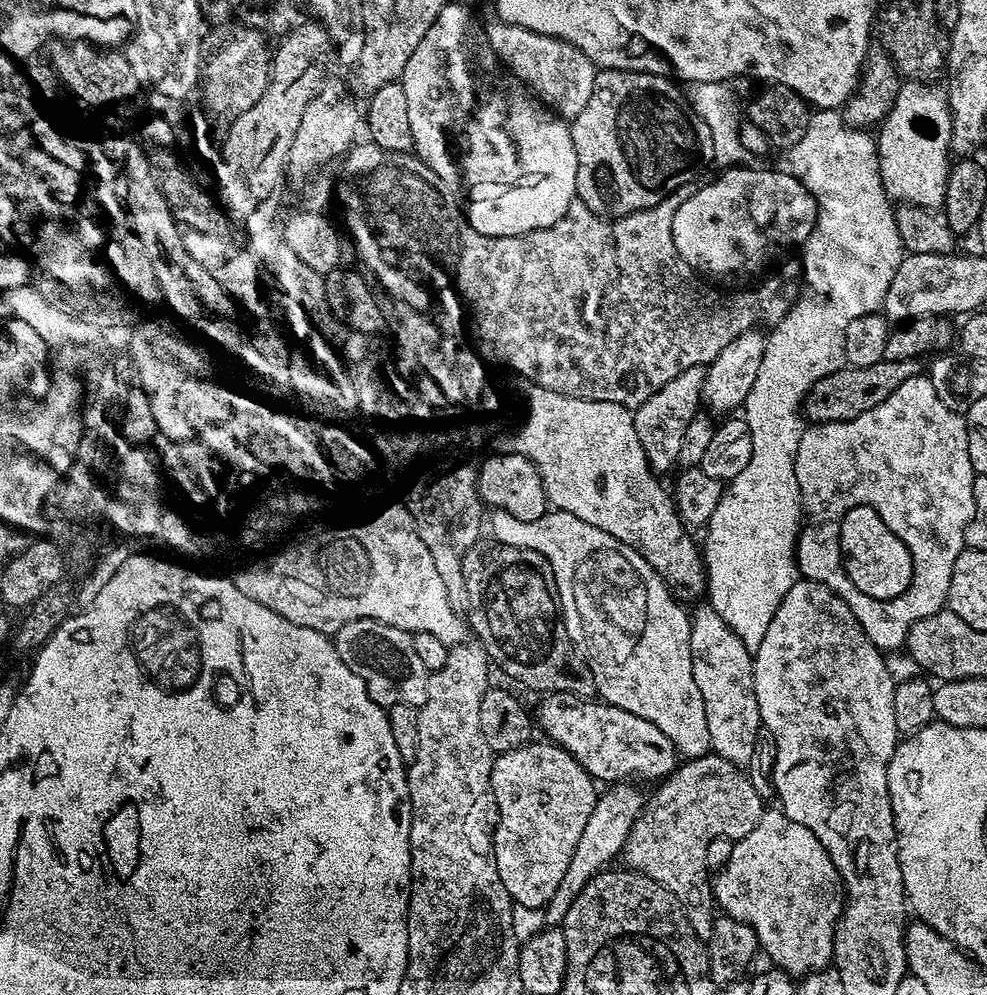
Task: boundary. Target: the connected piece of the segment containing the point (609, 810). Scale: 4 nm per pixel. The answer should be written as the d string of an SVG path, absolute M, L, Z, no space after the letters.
M616 782L599 793L594 806L594 814L586 822L586 830L582 830L582 838L578 838L578 846L574 846L574 858L570 858L570 866L566 866L566 875L558 882L558 890L554 890L554 898L543 909L544 922L548 926L563 925L566 910L582 894L582 890L599 872L605 871L612 859L619 857L624 850L624 843L634 826L634 822L644 810L645 793L640 793L632 782Z

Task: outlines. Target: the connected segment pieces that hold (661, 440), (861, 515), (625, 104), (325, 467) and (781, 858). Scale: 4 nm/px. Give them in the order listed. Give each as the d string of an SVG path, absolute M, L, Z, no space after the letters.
M703 367L686 370L678 374L678 378L666 382L662 390L655 392L645 404L635 409L634 430L638 430L638 442L642 442L642 450L646 450L646 458L653 472L663 474L677 467L682 438L690 422L698 416L696 407L702 404L704 376Z
M858 506L846 514L840 523L840 557L846 574L862 594L879 600L896 600L906 591L912 581L914 566L910 550L902 546L902 541L878 518L878 513L870 507Z
M606 68L596 73L596 85L594 94L590 94L590 102L582 109L582 114L571 117L570 127L572 130L572 141L574 142L574 154L578 158L578 174L576 175L576 199L582 201L594 214L601 218L615 218L618 216L629 216L638 210L646 210L658 206L664 200L669 199L683 184L688 184L707 164L713 163L712 139L710 138L710 126L698 118L698 114L692 105L688 103L688 97L682 91L681 85L675 79L649 72L627 72L617 68Z
M237 395L232 402L232 412L229 417L222 421L220 424L216 424L211 428L206 429L204 432L200 433L193 440L188 441L178 441L176 443L169 443L167 445L168 449L164 452L164 460L162 459L162 468L166 473L166 480L172 483L172 488L176 491L176 505L173 508L165 507L163 509L162 515L160 517L160 528L159 535L164 535L164 540L173 548L176 552L181 552L184 557L189 561L192 560L205 560L209 564L207 567L212 570L223 569L225 573L234 582L234 586L238 586L238 590L242 590L242 594L246 594L246 598L254 598L254 602L262 602L262 606L266 606L270 610L274 610L274 614L282 614L282 618L286 618L290 622L294 622L298 626L306 626L310 630L318 630L319 632L325 634L335 634L338 630L342 630L342 626L346 626L346 622L354 622L355 620L377 620L382 622L386 626L394 626L398 630L403 632L417 633L425 632L426 634L434 634L439 641L443 642L449 646L455 646L457 644L465 643L466 636L464 636L464 628L466 632L466 620L463 615L460 616L458 613L457 605L451 604L448 601L448 595L446 594L446 586L442 586L442 577L439 576L437 568L434 567L434 558L430 558L430 550L426 550L426 542L422 542L422 538L416 532L416 523L412 520L412 516L408 512L408 509L404 507L403 503L397 502L396 504L392 500L383 500L380 496L371 496L370 493L364 492L352 492L349 496L343 496L340 493L340 488L336 485L336 479L338 479L337 473L334 471L331 464L324 456L324 451L320 448L320 441L315 435L312 436L308 433L308 428L299 420L296 416L291 416L288 412L279 412L276 408L271 408L268 404L263 404L260 400L251 400L248 396Z
M765 811L758 826L733 843L733 853L712 880L712 893L716 896L717 905L727 915L751 926L763 955L765 952L775 967L793 978L803 978L809 972L819 972L833 963L836 925L844 912L846 899L844 882L830 854L826 854L822 842L818 842L815 834L806 826L786 818L783 811L775 811Z

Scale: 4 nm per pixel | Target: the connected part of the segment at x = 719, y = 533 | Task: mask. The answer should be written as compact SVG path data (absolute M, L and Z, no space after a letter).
M822 108L811 113L809 125L806 126L806 134L802 134L802 138L798 138L798 142L794 142L794 146L787 149L786 152L789 164L787 164L787 167L792 175L798 177L802 182L802 186L806 186L808 193L816 199L816 225L802 245L802 251L804 251L802 291L796 297L796 303L792 305L792 309L778 323L771 325L770 331L767 333L762 363L759 365L757 376L755 376L754 386L751 387L742 405L742 419L748 424L750 442L752 443L750 462L742 470L742 474L738 474L738 478L727 481L721 494L721 501L718 502L717 510L714 511L713 517L706 525L704 533L708 533L704 536L704 544L702 540L702 555L706 565L707 603L718 614L718 618L722 618L722 622L726 622L726 626L730 626L730 630L734 630L734 634L742 640L742 646L746 646L749 650L762 646L762 638L766 638L766 630L770 627L770 620L774 618L774 610L778 610L782 598L786 598L786 590L790 590L790 586L794 586L798 579L796 541L802 532L802 505L794 462L796 461L795 454L798 450L798 442L802 438L806 427L805 421L802 419L804 399L808 391L814 386L814 382L826 378L826 374L834 374L839 368L845 367L846 326L850 326L850 322L854 322L858 318L871 316L883 309L886 290L890 290L890 282L894 282L894 274L898 274L898 266L903 262L906 255L904 244L900 241L900 235L896 229L893 201L889 200L886 190L882 186L880 153L876 151L876 141L877 137L871 131L863 128L853 128L837 109Z

